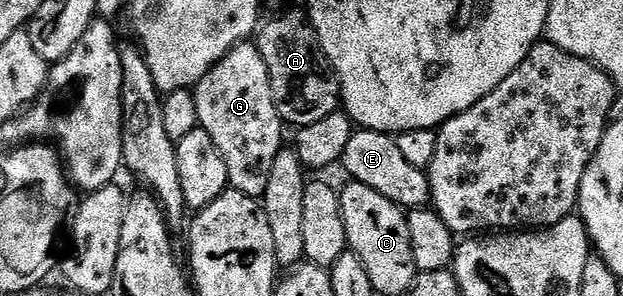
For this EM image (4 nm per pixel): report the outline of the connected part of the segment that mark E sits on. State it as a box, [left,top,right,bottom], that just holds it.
[341,131,431,210]

